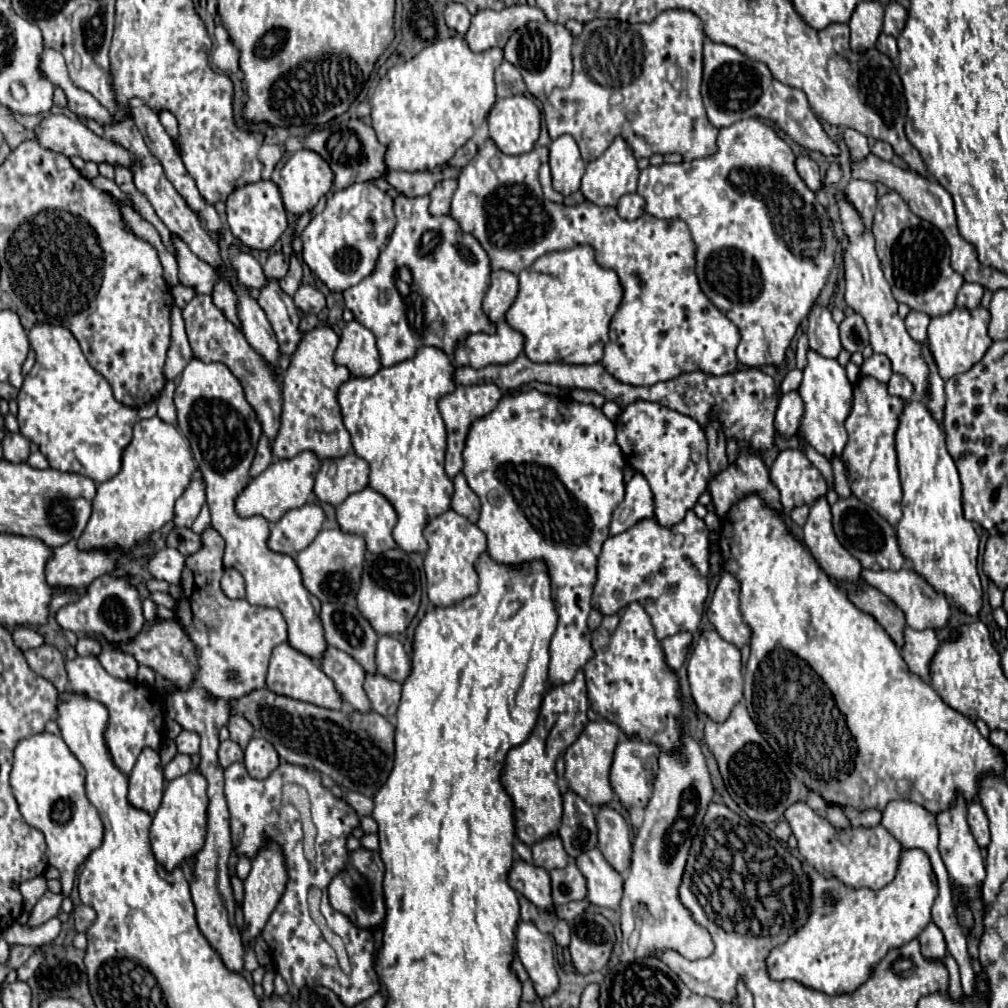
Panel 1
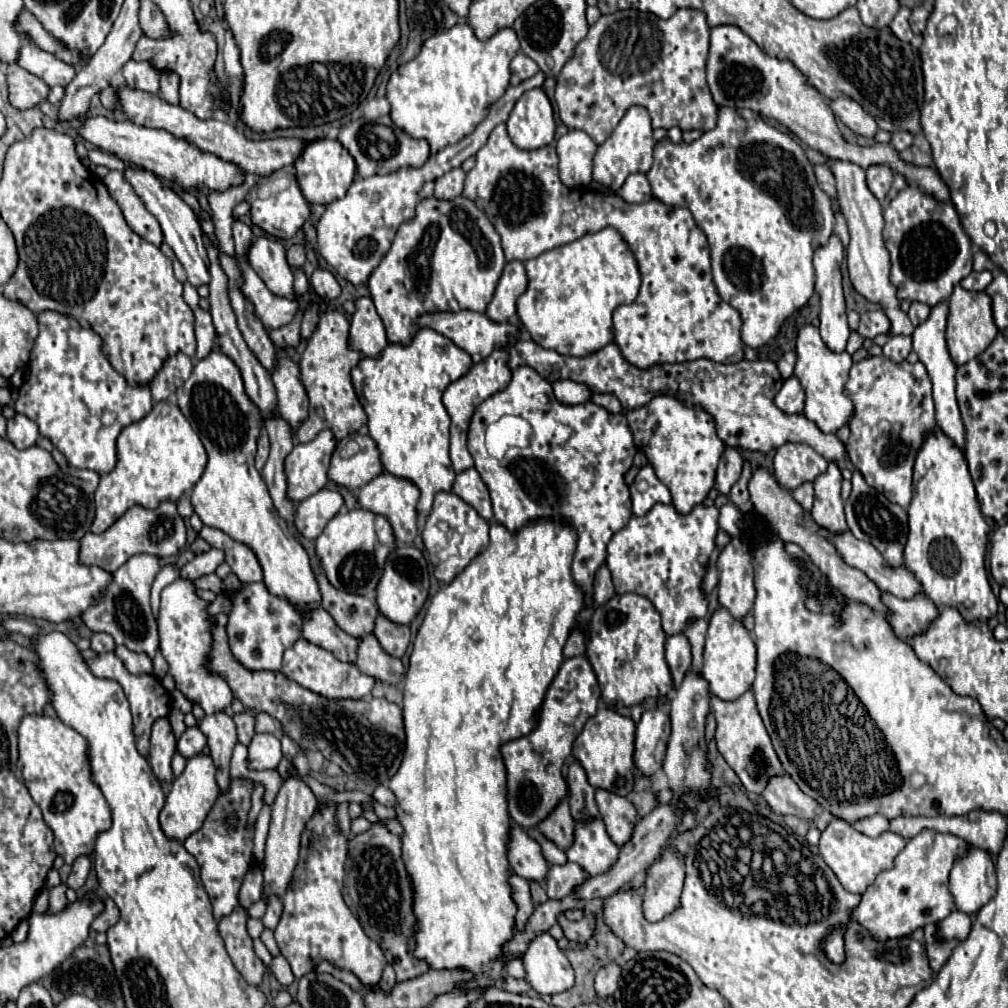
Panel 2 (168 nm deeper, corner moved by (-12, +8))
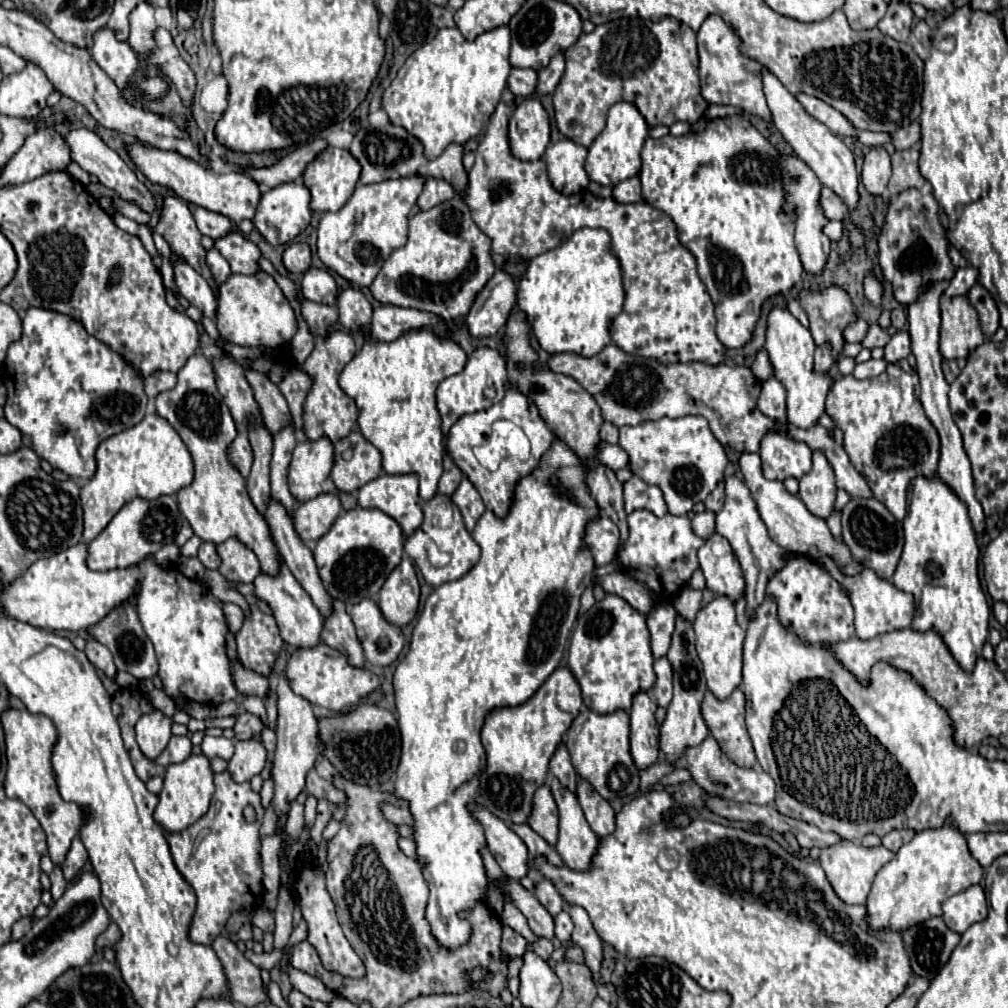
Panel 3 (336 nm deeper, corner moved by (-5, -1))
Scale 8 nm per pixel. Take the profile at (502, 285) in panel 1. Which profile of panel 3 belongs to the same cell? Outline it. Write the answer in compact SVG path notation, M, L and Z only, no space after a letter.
M498 268L484 290L476 296L472 310L466 316L466 326L470 334L474 334L476 338L494 336L506 326L514 306L516 282L506 270Z

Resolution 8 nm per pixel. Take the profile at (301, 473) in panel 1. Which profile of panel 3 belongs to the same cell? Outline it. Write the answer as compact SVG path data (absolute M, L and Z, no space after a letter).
M320 438L316 442L296 444L288 470L288 488L298 502L306 502L322 494L322 482L334 464L332 442Z

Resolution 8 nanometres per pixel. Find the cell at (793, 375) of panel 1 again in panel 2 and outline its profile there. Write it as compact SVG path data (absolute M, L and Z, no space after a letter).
M785 351L785 353L779 357L779 361L775 363L783 379L793 375L793 361L795 361L795 357L793 357L793 351Z

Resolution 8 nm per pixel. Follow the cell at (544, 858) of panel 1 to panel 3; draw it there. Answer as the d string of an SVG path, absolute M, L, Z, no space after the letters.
M542 786L534 794L534 810L528 818L528 826L540 834L550 846L558 842L558 808L548 786Z

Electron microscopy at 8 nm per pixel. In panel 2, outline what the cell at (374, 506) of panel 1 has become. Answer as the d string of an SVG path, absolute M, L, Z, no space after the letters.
M381 473L357 491L357 499L363 509L385 515L391 521L393 533L399 543L413 543L413 539L417 537L417 501L419 501L419 489L413 481L395 477L391 473Z

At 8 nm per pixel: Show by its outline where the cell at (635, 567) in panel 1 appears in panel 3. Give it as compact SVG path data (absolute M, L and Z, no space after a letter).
M636 510L628 516L628 538L618 550L616 564L620 570L630 568L626 574L642 582L654 594L654 602L660 604L660 600L664 600L664 590L668 590L670 600L688 584L694 570L698 568L696 552L704 542L704 538L694 534L688 516L666 514L658 518L650 510Z

